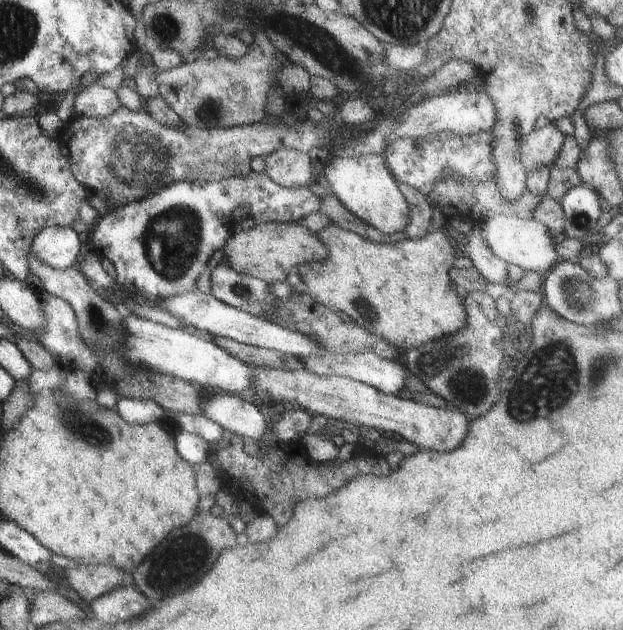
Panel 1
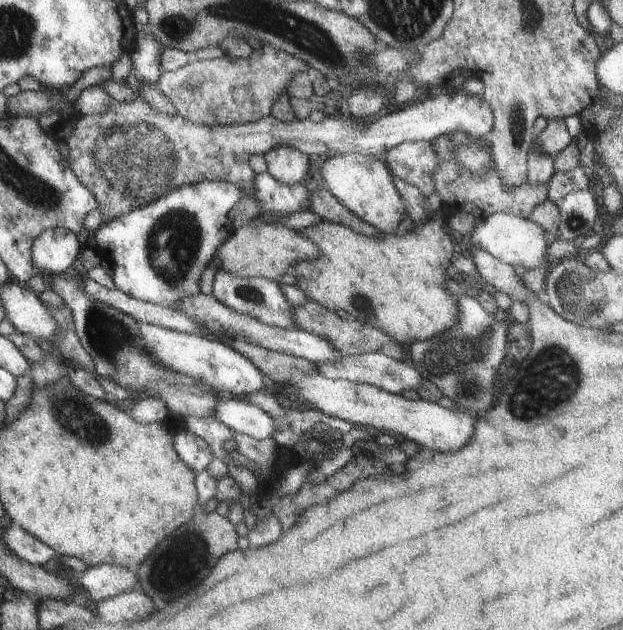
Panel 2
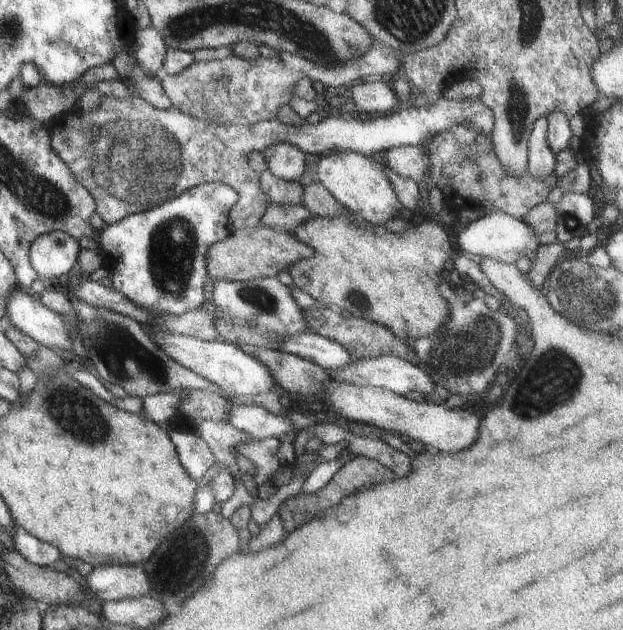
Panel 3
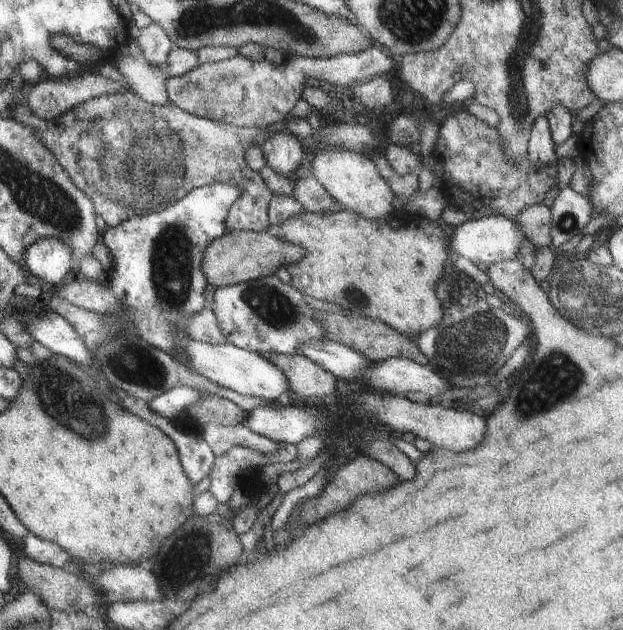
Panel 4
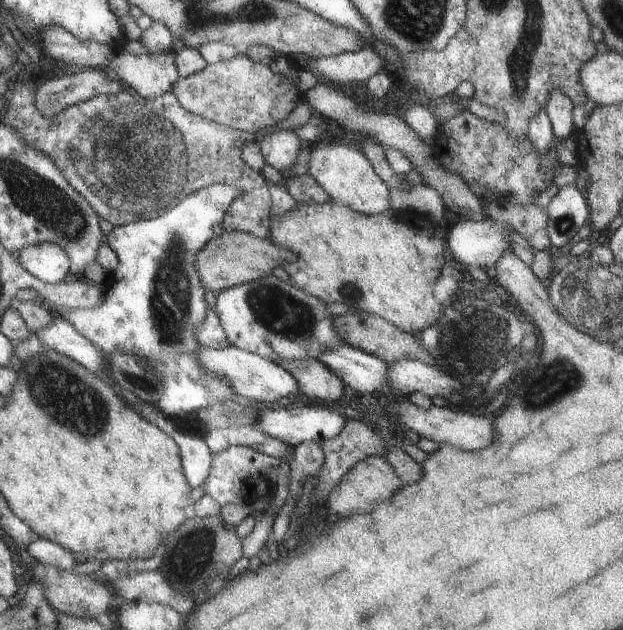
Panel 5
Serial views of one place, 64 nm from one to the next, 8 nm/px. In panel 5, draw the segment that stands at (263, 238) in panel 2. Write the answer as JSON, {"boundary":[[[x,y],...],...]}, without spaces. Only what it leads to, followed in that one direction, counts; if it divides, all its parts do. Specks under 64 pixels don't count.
{"boundary":[[[225,232],[223,236],[211,240],[205,248],[199,250],[199,254],[195,256],[195,270],[201,276],[203,288],[207,292],[213,292],[215,296],[219,296],[225,290],[273,276],[275,268],[279,268],[283,264],[293,264],[295,260],[297,260],[295,252],[277,246],[269,238],[261,240],[247,232]]]}

